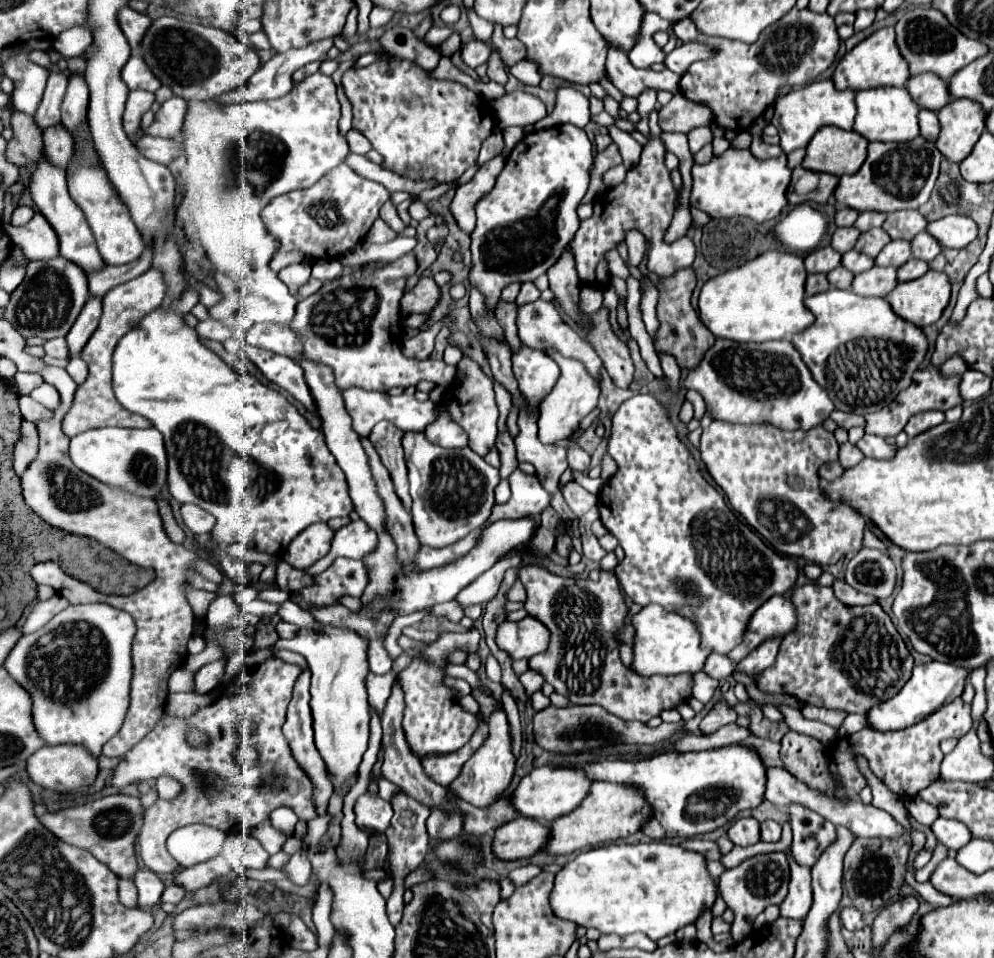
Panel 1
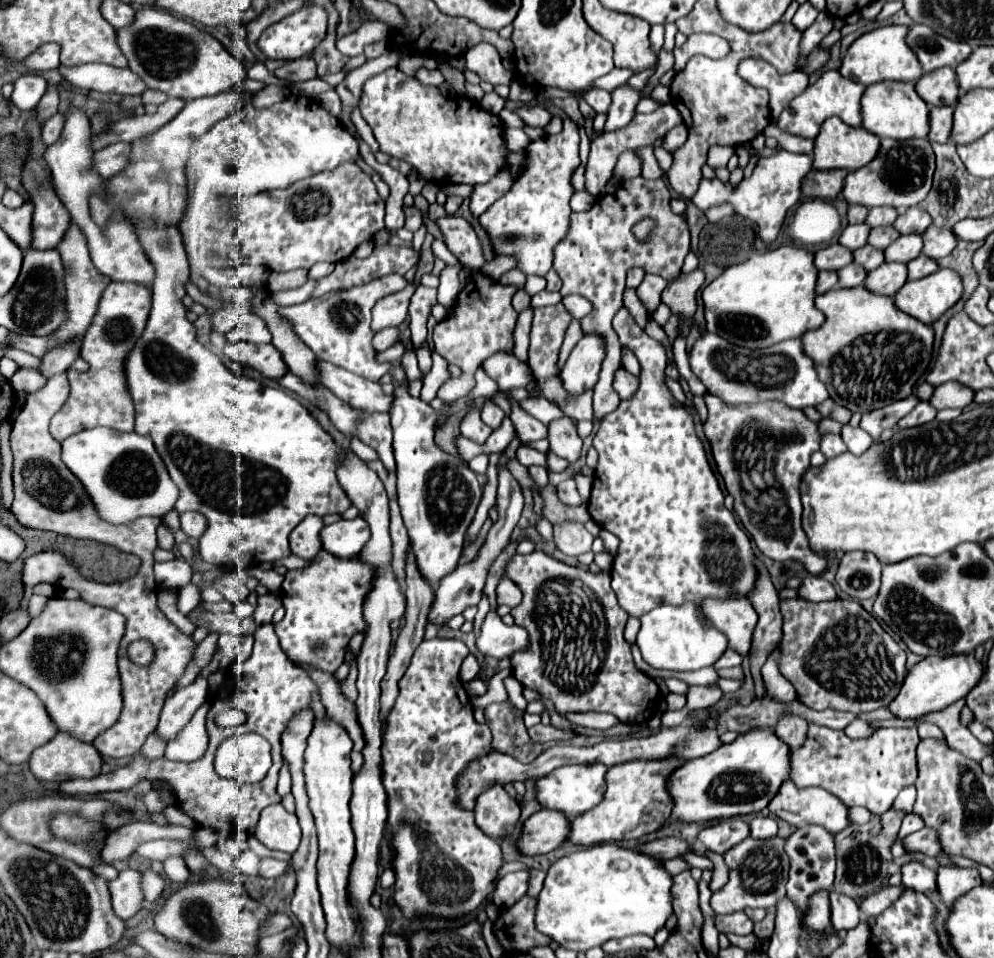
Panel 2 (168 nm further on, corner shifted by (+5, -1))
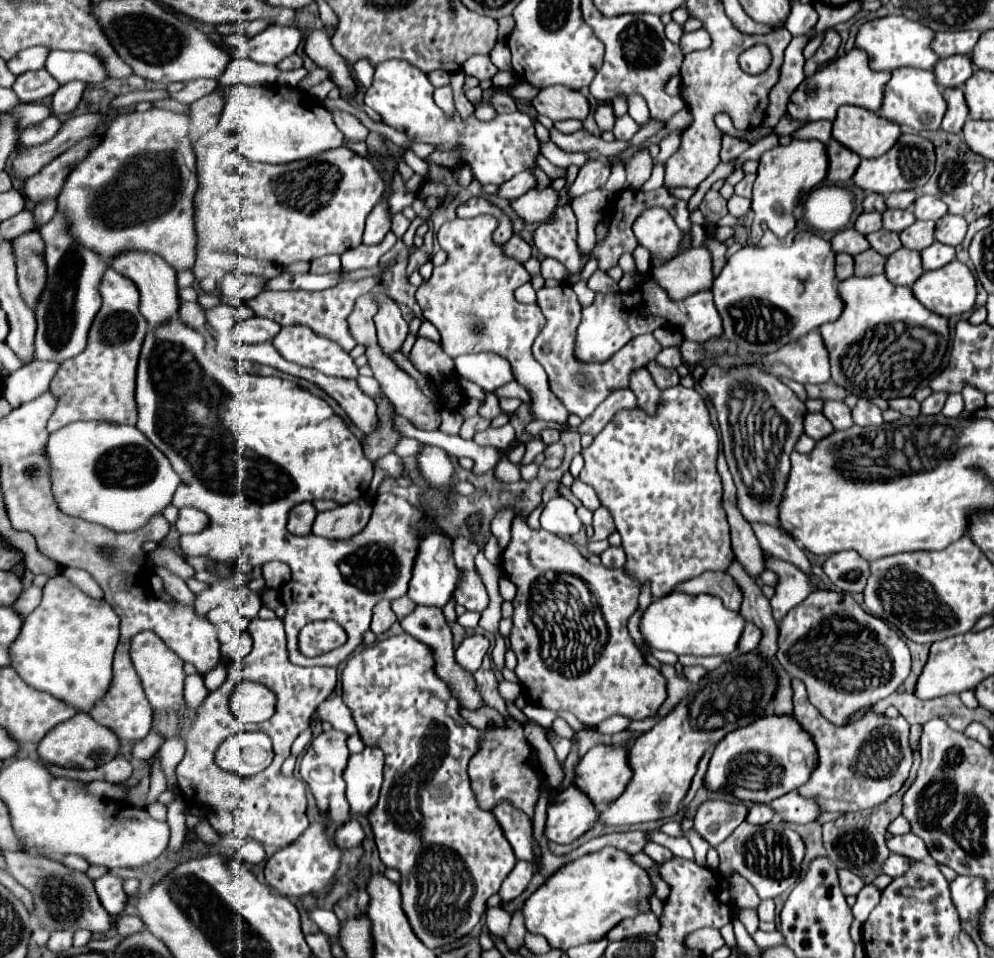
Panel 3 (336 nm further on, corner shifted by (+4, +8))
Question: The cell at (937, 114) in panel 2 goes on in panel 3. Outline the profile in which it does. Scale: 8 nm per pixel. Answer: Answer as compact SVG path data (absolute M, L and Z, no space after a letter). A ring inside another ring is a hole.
M947 88L947 90L943 90L943 94L945 94L945 102L947 102L947 112L945 112L941 128L949 130L953 134L959 134L965 120L969 118L969 110L967 110L963 92L959 88Z

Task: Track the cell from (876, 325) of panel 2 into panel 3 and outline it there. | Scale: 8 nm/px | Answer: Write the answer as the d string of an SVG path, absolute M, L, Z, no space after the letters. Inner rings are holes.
M883 274L865 278L851 276L839 282L839 294L841 300L845 300L845 310L841 318L819 328L831 360L831 380L843 386L849 394L859 398L891 400L899 396L911 396L913 390L937 370L947 352L949 344L947 320L943 316L933 314L921 302L917 302L909 288L891 284Z

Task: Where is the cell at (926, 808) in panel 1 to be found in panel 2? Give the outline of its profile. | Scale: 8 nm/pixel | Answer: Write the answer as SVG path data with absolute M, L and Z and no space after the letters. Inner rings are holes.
M908 813L908 815L904 817L904 821L902 821L900 831L898 831L898 839L902 839L902 837L908 835L908 833L914 833L914 831L918 831L918 829L922 829L922 827L924 827L924 821L922 821L918 815Z

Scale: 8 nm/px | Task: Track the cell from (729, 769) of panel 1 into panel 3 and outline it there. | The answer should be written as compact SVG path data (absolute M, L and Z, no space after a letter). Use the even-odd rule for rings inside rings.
M773 714L757 718L755 722L729 732L717 744L703 784L713 792L723 790L733 794L741 802L769 804L771 800L797 790L803 782L807 782L815 766L817 752L813 738L799 726L795 718Z

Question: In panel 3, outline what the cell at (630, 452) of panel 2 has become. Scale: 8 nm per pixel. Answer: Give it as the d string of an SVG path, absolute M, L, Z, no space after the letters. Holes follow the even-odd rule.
M681 384L661 390L661 398L657 402L657 410L655 414L647 414L643 408L635 406L633 410L623 410L621 414L617 414L617 418L613 418L613 422L609 422L609 426L605 426L605 430L601 430L601 434L595 436L593 444L589 448L583 448L581 454L585 458L585 468L579 474L579 480L585 484L591 484L593 490L597 492L601 504L611 512L613 522L617 532L623 538L623 550L627 556L625 562L625 572L639 582L639 586L649 584L651 588L651 596L653 600L663 598L665 594L673 592L673 588L677 588L677 584L687 582L689 578L695 578L699 574L703 574L705 570L717 570L717 572L727 572L729 566L733 564L733 548L729 546L729 522L725 518L725 510L721 506L721 498L723 498L723 484L721 484L721 476L717 474L717 446L719 446L719 438L715 428L711 426L709 420L709 412L705 406L705 400L701 398L701 394L694 388L685 388Z

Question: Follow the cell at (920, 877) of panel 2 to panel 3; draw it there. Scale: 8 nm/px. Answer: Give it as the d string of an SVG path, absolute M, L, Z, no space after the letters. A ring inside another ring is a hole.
M889 854L889 858L883 864L883 872L895 878L895 876L905 874L905 870L909 870L909 866L913 866L911 858L905 858L901 854Z

